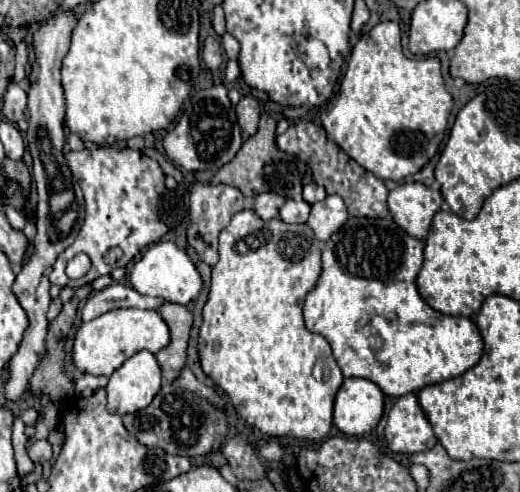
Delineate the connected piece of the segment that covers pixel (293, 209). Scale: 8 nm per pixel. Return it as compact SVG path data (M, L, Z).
M287 199L285 205L279 209L279 217L285 223L307 223L309 211L311 211L311 205L309 203Z

